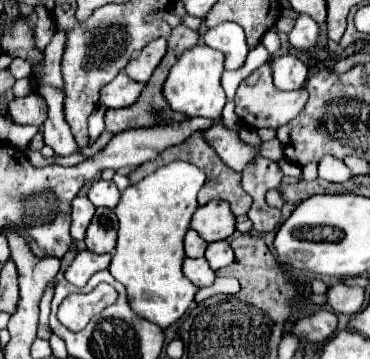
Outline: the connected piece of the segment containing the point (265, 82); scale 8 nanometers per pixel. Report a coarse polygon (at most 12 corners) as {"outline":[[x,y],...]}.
{"outline":[[271,59],[240,83],[244,123],[278,129],[302,112],[305,88],[276,89]]}

